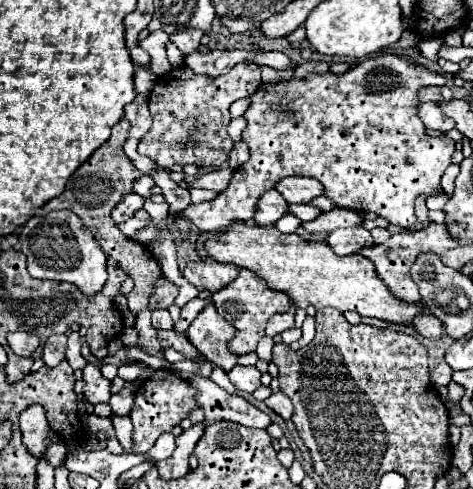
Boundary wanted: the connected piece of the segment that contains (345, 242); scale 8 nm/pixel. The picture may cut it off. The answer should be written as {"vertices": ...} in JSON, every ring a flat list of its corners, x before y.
{"vertices":[[339,228,339,230,333,230,329,234,329,240,327,244,333,248,335,254,339,256,347,256,347,254,355,254,359,252,361,248,369,246,373,242,369,230,365,228]]}

